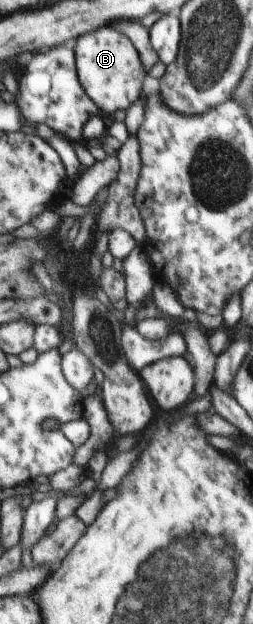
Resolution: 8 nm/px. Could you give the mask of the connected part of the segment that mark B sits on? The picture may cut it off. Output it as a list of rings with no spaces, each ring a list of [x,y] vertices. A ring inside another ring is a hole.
[[[107,25],[82,35],[73,43],[76,51],[78,74],[85,88],[85,91],[93,98],[93,101],[101,108],[103,115],[113,115],[117,111],[124,109],[127,111],[135,102],[142,98],[143,83],[149,73],[146,71],[145,64],[140,56],[140,51],[136,44],[129,39],[123,32],[111,28]]]

